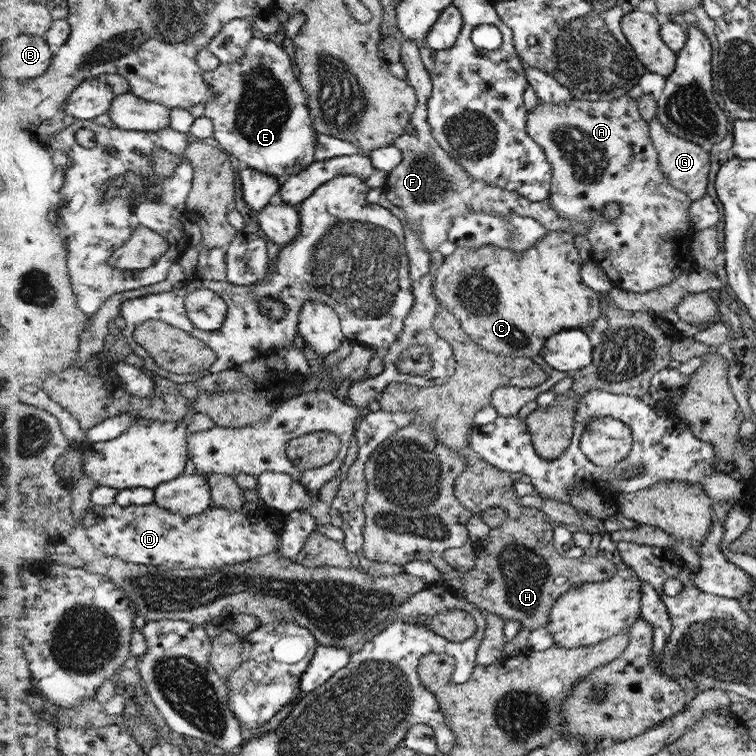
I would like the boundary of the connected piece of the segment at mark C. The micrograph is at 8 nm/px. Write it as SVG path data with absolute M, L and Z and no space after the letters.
M547 231L541 240L524 252L500 249L496 245L474 247L457 247L453 254L444 257L437 268L434 268L436 283L433 294L440 305L444 305L460 324L462 332L471 338L480 348L502 356L528 358L539 364L546 372L546 380L537 387L499 386L492 392L491 405L502 416L514 416L528 402L536 400L542 392L550 391L560 380L572 374L554 370L543 359L543 347L548 339L558 332L569 329L581 329L588 322L596 322L601 316L598 310L599 296L582 284L580 278L580 254L574 246L572 233Z

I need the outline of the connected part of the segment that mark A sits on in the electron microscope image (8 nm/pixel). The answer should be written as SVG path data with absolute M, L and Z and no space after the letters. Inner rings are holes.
M624 95L614 100L594 101L570 99L567 103L562 104L550 104L540 101L534 110L527 111L527 132L531 135L532 140L535 140L536 144L539 144L543 148L543 151L547 155L547 160L551 163L552 170L554 170L554 175L551 180L551 191L547 201L560 218L576 220L576 222L586 224L586 228L588 228L586 236L590 245L592 245L593 251L591 260L607 274L614 287L626 292L642 294L671 283L677 276L699 269L696 261L694 261L691 248L691 242L695 234L692 231L692 221L688 217L688 210L692 206L692 201L688 199L688 195L676 189L675 186L672 186L668 181L667 175L662 171L662 166L659 164L658 150L655 148L654 141L651 139L649 123L640 116L637 99L632 98L630 95ZM616 202L622 208L622 215L608 221L604 217L604 208L608 204L614 204Z

